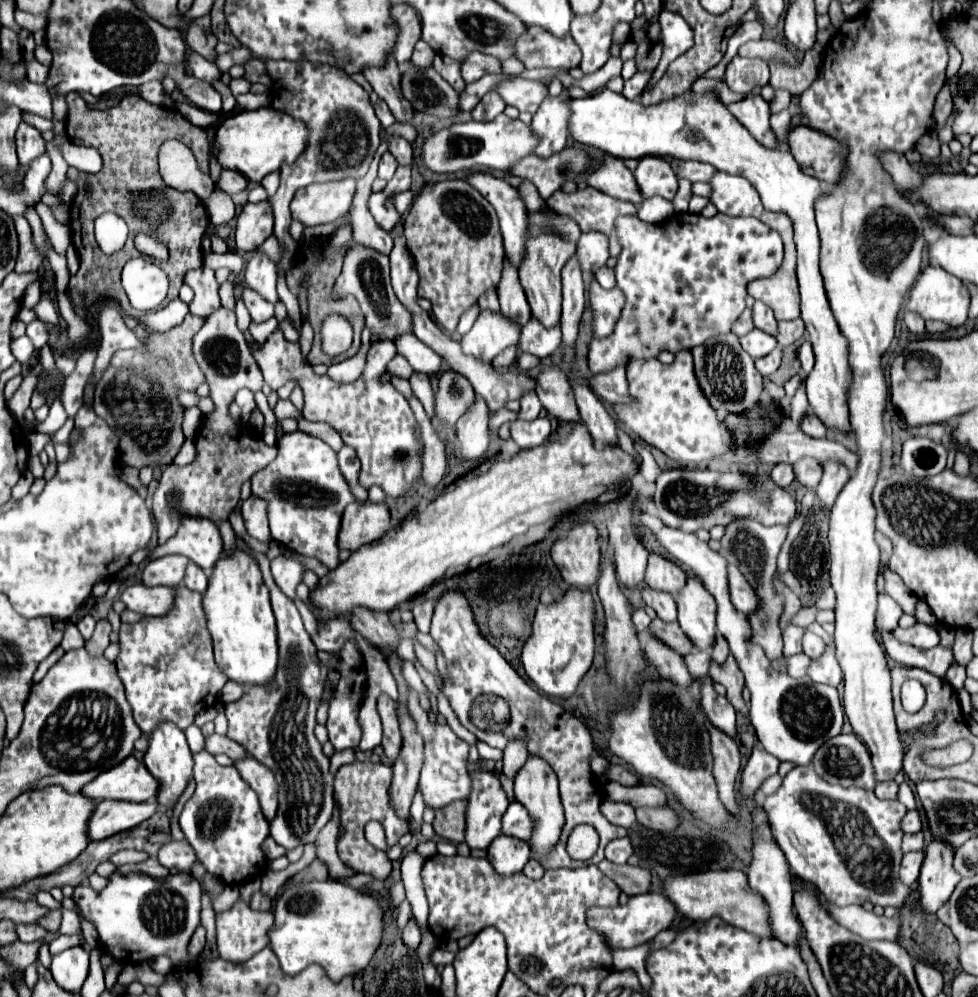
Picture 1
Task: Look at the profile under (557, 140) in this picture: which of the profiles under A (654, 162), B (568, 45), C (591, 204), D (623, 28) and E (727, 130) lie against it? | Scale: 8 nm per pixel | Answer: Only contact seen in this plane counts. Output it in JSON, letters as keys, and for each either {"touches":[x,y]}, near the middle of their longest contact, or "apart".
{"A":"apart","B":"apart","C":"apart","D":"apart","E":{"touches":[568,116]}}

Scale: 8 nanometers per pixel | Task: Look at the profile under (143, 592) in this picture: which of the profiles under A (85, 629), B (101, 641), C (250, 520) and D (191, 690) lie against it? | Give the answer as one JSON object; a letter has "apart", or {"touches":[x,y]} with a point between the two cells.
{"A":"apart","B":"apart","C":"apart","D":{"touches":[167,610]}}

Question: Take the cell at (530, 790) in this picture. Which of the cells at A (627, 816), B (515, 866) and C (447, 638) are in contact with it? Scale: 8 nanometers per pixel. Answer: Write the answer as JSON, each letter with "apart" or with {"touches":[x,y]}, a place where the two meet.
{"A":"apart","B":{"touches":[530,849]},"C":{"touches":[559,797]}}

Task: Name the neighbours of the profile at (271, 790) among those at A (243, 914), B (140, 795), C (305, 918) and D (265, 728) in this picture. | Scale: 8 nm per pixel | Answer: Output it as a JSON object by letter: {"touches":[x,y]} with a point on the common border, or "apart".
{"A":"apart","B":"apart","C":"apart","D":{"touches":[274,776]}}

